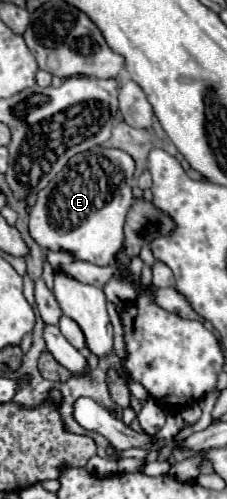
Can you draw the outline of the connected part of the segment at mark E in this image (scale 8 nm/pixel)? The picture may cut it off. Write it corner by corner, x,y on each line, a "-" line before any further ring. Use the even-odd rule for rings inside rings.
95,146
91,150
85,150
77,156
73,156
67,166
55,176
53,182
49,182
41,192
37,192
37,200
35,200
35,206
29,214
29,234
31,238
43,248
43,250
63,250
63,252
69,252
75,256
75,260
85,260
85,262
91,262
91,264
97,264
97,266
109,266
115,258
115,254
119,252
119,248
123,246
123,224
125,224
125,216
129,212
129,204
133,204
133,172
135,172
135,162
133,158
127,154
127,152
121,152
121,150
115,150
115,148
101,148
101,146

